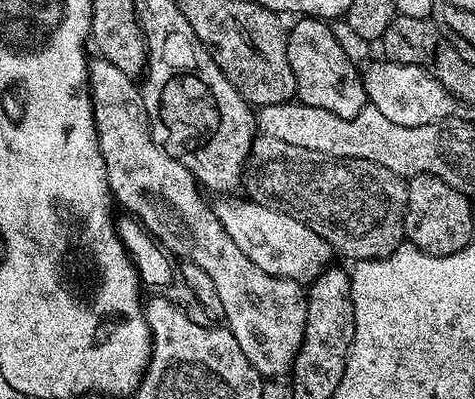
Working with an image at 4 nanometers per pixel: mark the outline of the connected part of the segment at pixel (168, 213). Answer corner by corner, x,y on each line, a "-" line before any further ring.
99,57
93,58
88,65
88,93
92,96
96,140
100,146
113,200
119,206
121,203
137,219
133,220
157,240
165,251
177,260
201,266
210,275
224,306
223,318
228,318
227,330
231,331
238,345
242,345
246,361
254,365
256,372
268,381
278,378
279,375
287,376
306,333
308,296
305,288
293,279
281,279
262,272
258,265
254,265
254,261
250,261
250,257
246,257
246,253
242,253
242,249
238,249
238,245
234,245
234,241
230,241
226,229
216,220
211,206
207,202
204,204
204,199
200,196
202,191
195,177
181,163
168,156
161,147
154,145
148,131
148,117
144,110
141,88
132,84
131,77
124,70
121,64

